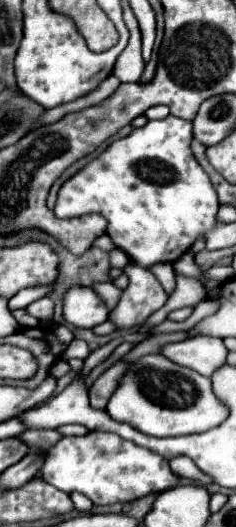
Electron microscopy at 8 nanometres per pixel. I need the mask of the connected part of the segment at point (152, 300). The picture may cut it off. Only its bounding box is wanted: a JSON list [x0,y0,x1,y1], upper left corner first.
[109,261,167,329]

